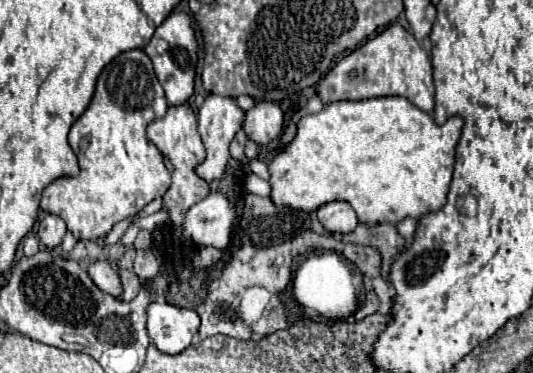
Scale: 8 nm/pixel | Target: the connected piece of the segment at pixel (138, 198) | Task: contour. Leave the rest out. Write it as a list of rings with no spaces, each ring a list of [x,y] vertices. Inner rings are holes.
[[[143,49],[125,51],[119,57],[115,57],[109,65],[105,65],[97,79],[95,95],[89,107],[69,131],[69,145],[79,159],[81,171],[73,179],[61,177],[49,187],[45,187],[41,195],[41,209],[45,213],[61,217],[67,223],[67,229],[75,235],[75,239],[95,241],[105,237],[111,231],[111,227],[121,219],[135,215],[149,201],[163,197],[163,193],[171,185],[171,175],[163,163],[161,151],[145,137],[145,129],[151,121],[163,117],[167,113],[167,107],[169,105],[165,105],[163,87],[159,85],[153,71],[153,63]]]

